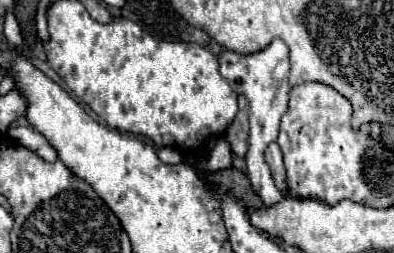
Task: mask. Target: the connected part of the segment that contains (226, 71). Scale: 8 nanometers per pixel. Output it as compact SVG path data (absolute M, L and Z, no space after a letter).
M274 39L264 51L252 53L252 55L240 55L234 51L224 51L220 55L220 75L230 83L230 87L236 93L244 93L250 103L250 149L246 155L248 163L248 179L256 195L262 199L264 207L276 205L284 195L276 189L274 179L270 175L270 169L264 161L264 149L268 143L276 141L280 117L288 109L288 97L290 97L290 85L288 85L288 71L290 71L290 59L288 59L288 47L282 39Z

